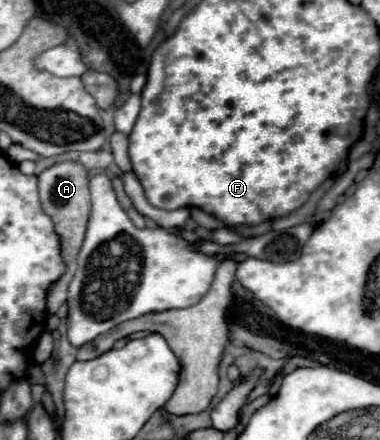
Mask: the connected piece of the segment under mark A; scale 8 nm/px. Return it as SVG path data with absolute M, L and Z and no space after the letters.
M57 163L45 169L39 175L39 197L41 197L43 211L51 217L55 233L59 235L61 255L65 261L65 273L47 291L47 313L53 315L67 299L67 283L71 281L71 275L75 273L75 255L79 253L79 247L83 243L83 235L87 229L87 215L91 211L89 177L87 177L85 167L79 163Z

